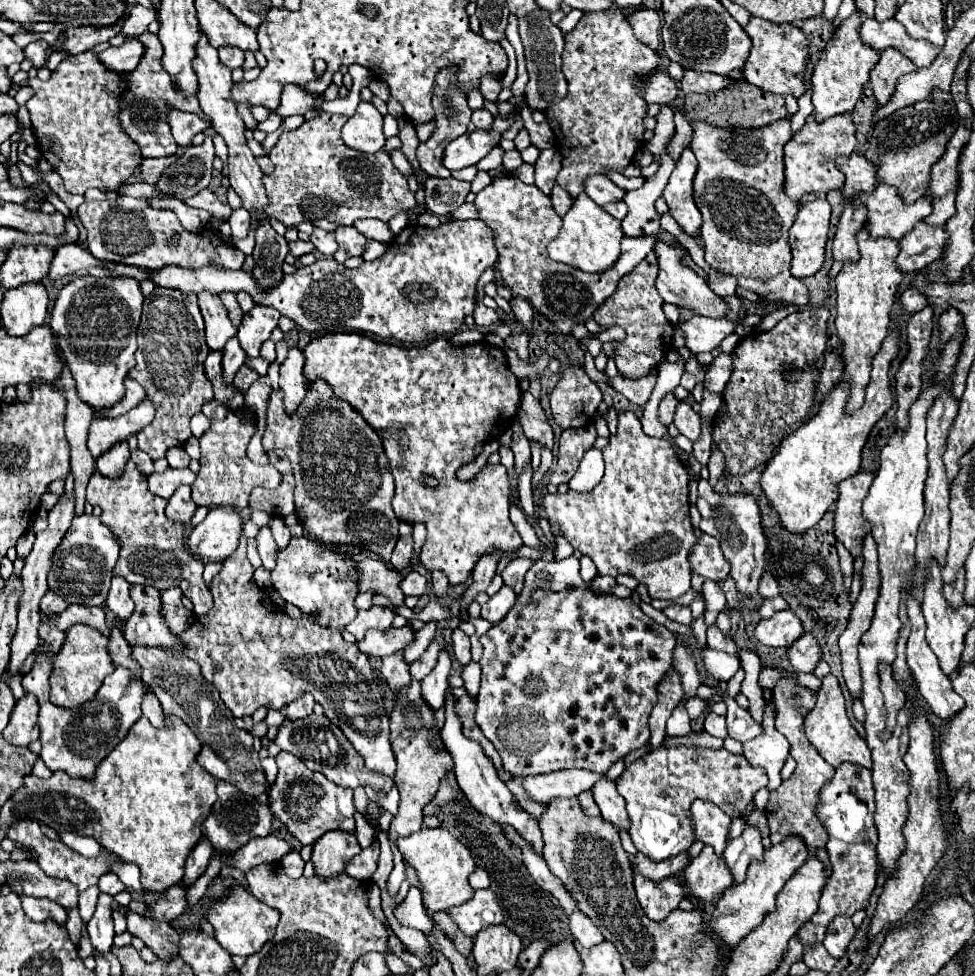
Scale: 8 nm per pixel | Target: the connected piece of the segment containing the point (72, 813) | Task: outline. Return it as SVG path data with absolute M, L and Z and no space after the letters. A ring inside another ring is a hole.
M165 716L165 720L169 730L153 728L147 718L141 718L141 722L129 730L125 740L121 740L105 758L105 762L97 766L97 774L91 780L75 780L61 772L53 772L47 780L27 774L21 790L11 796L13 810L23 814L23 818L35 818L41 824L51 826L57 832L75 832L79 836L95 838L123 862L135 862L141 868L141 884L145 890L165 892L169 886L181 882L185 858L199 842L203 834L201 824L217 800L215 778L195 760L201 750L201 742L179 718Z

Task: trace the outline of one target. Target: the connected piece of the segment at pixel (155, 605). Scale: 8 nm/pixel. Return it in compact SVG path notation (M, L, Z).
M131 586L135 612L123 622L123 638L137 646L165 646L173 654L183 654L185 646L173 634L163 616L161 594L153 586Z

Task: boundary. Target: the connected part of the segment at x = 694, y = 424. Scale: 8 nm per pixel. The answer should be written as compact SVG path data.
M679 402L677 410L675 410L675 420L673 424L679 428L679 432L683 436L687 436L691 442L695 442L699 438L701 432L701 424L699 424L699 414L687 404L687 402Z

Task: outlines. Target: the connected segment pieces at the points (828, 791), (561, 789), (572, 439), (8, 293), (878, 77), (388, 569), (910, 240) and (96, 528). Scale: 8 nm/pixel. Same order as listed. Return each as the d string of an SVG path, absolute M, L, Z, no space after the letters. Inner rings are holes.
M841 764L835 768L835 776L825 782L819 794L819 804L815 808L817 818L825 826L829 834L827 852L833 864L833 876L823 888L819 910L815 916L803 924L799 930L799 940L803 944L817 944L823 942L827 924L837 914L853 916L855 910L863 910L869 902L869 896L877 882L877 828L875 828L875 790L871 782L871 770L865 770L857 764Z
M559 770L553 774L523 778L523 788L533 802L547 802L553 796L573 798L589 790L599 778L601 774L591 770Z
M583 428L583 430L563 430L559 438L559 452L557 452L557 464L551 470L549 482L559 486L563 482L569 482L573 474L579 468L579 462L583 454L593 446L595 440L595 428Z
M29 282L13 290L5 290L1 306L1 322L13 336L25 336L33 326L45 322L47 316L47 290L41 282Z
M893 48L881 52L879 62L871 70L871 90L873 90L877 104L885 106L885 102L889 102L889 98L893 96L897 80L903 74L909 74L913 70L915 70L913 62L909 58L905 58L901 52L897 52Z
M375 558L355 560L357 570L357 586L361 586L361 592L377 592L391 600L393 606L401 606L405 602L405 594L399 588L399 580L403 578L399 570L395 570L389 562Z
M917 222L917 226L899 240L901 252L897 256L897 268L903 274L909 274L937 260L947 244L947 232L943 228L945 226L927 226Z
M77 516L71 522L61 546L55 552L53 568L47 576L49 586L71 604L83 606L101 606L105 602L109 582L113 578L113 566L119 556L119 546L113 540L111 530L97 516Z

